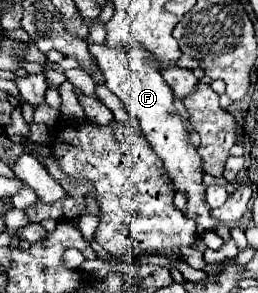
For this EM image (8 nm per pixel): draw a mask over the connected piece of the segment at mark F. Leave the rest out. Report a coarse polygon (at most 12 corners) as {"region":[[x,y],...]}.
{"region":[[142,50],[90,52],[106,88],[138,120],[184,214],[214,226],[202,158],[170,86]]}

